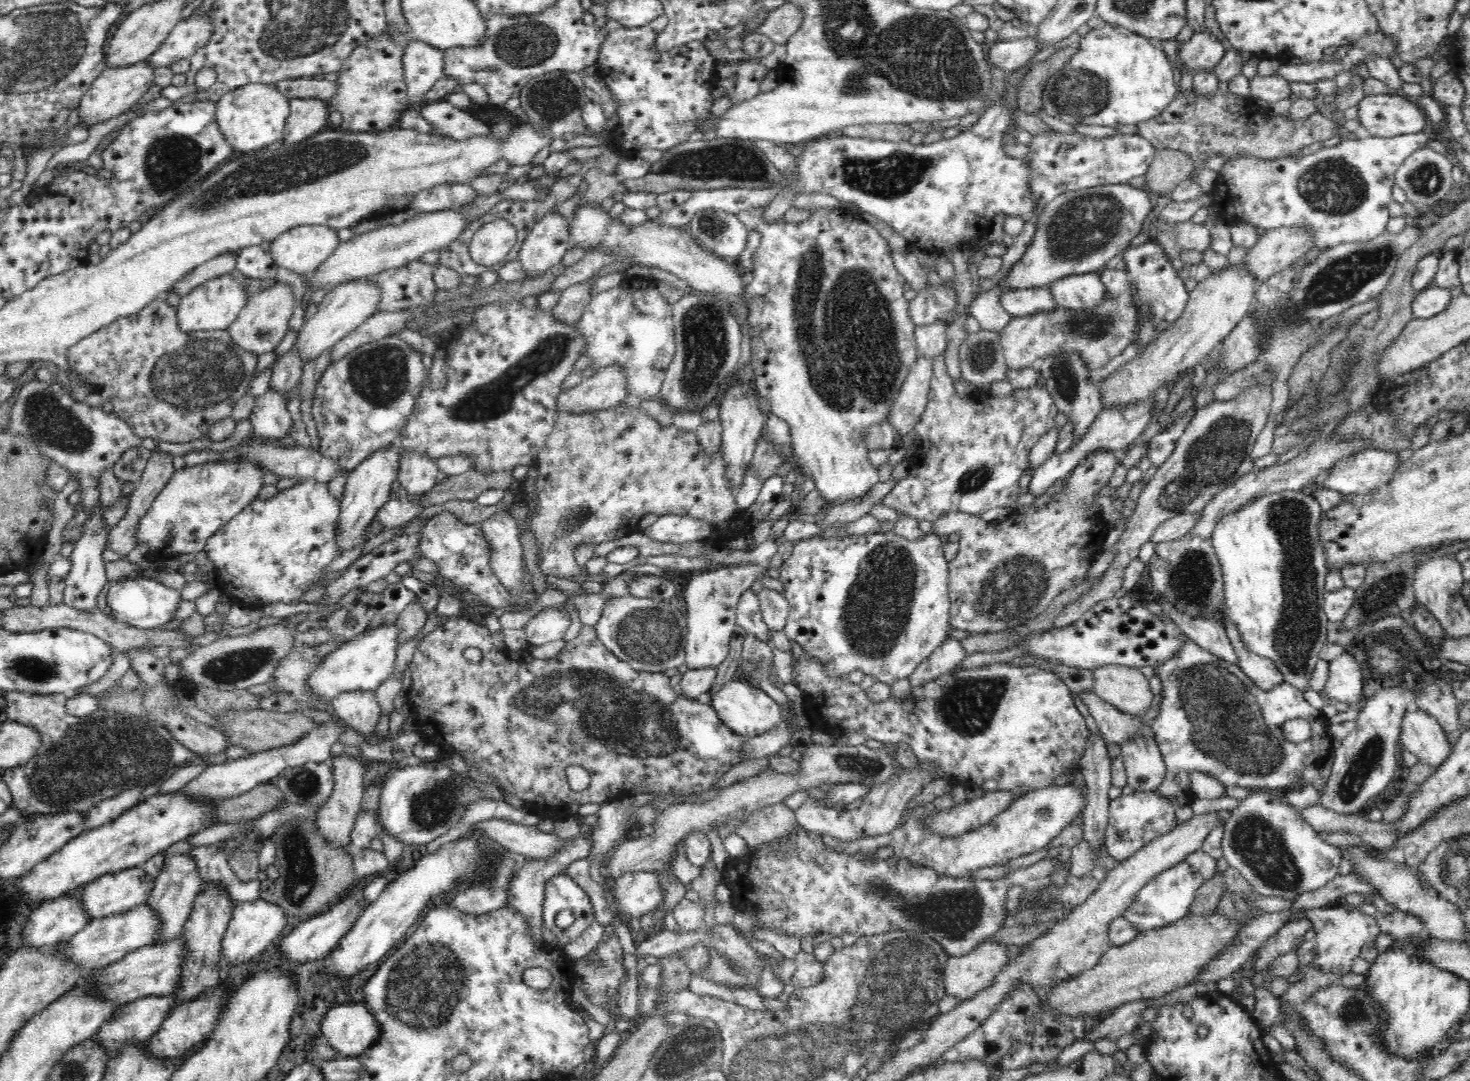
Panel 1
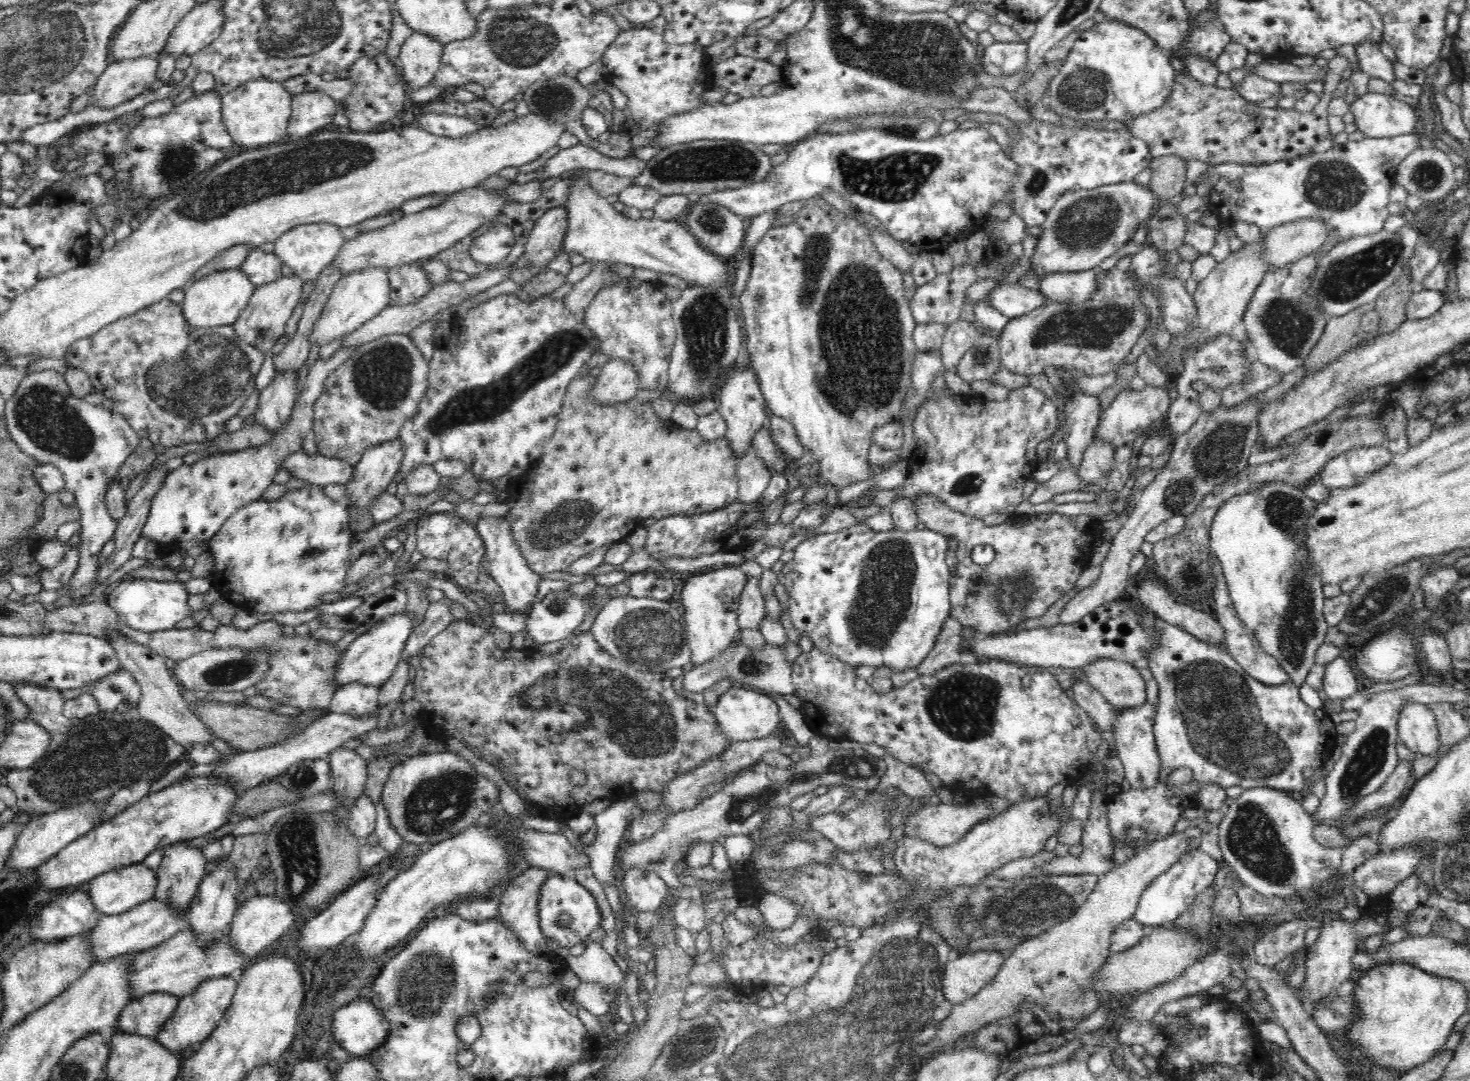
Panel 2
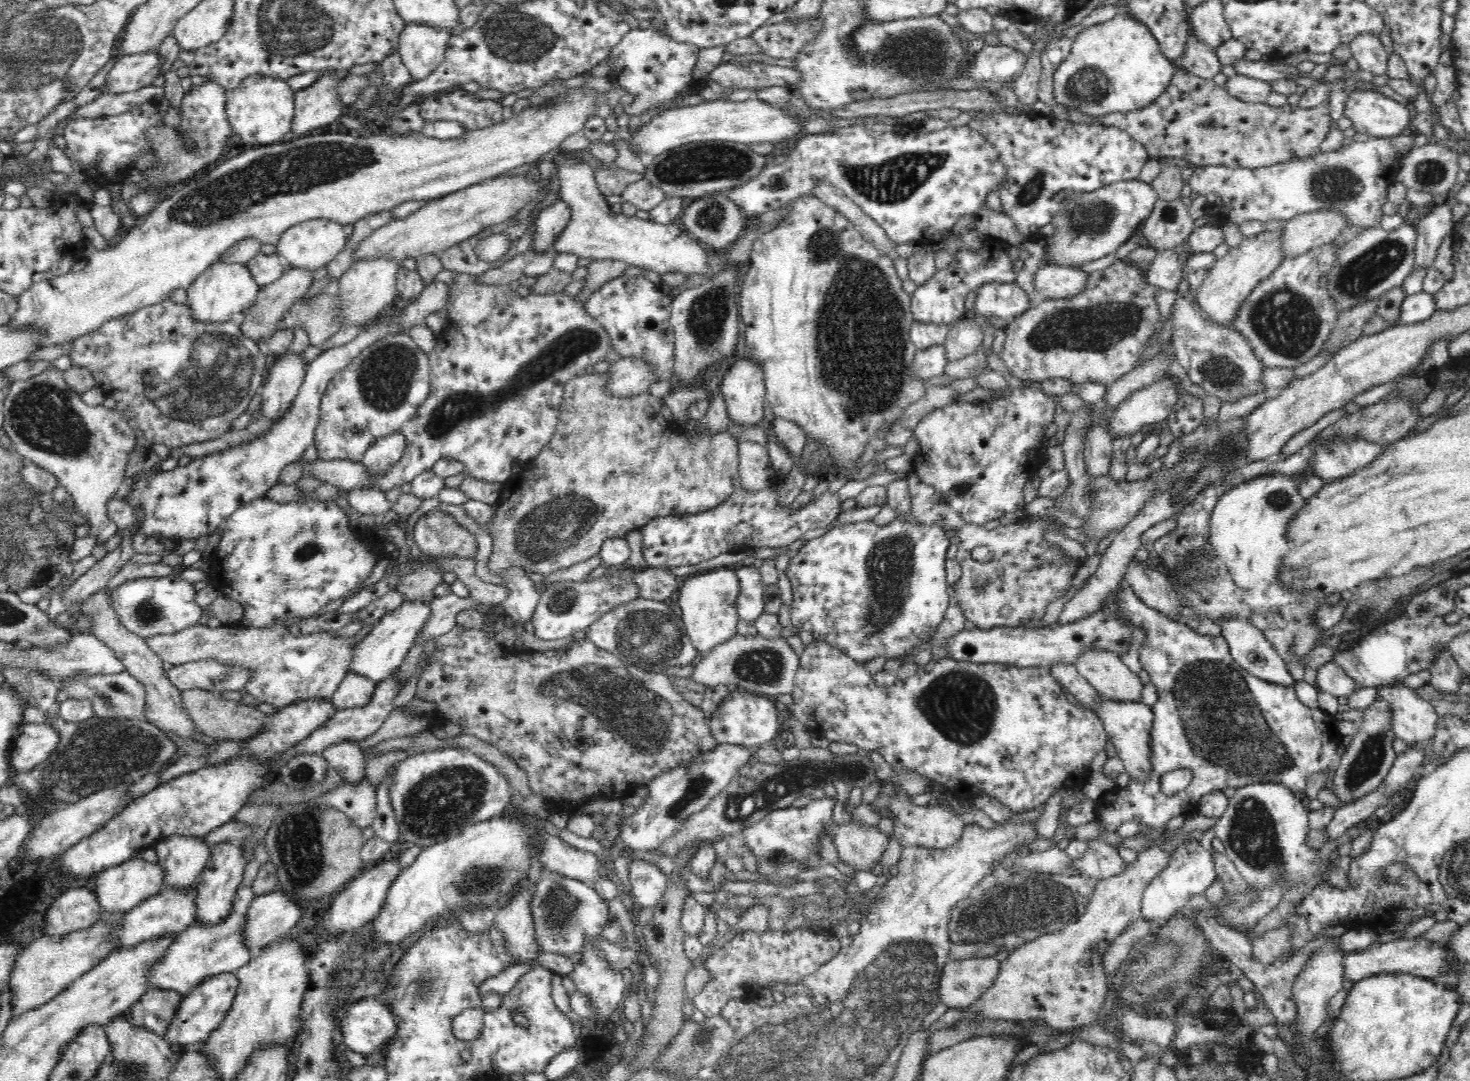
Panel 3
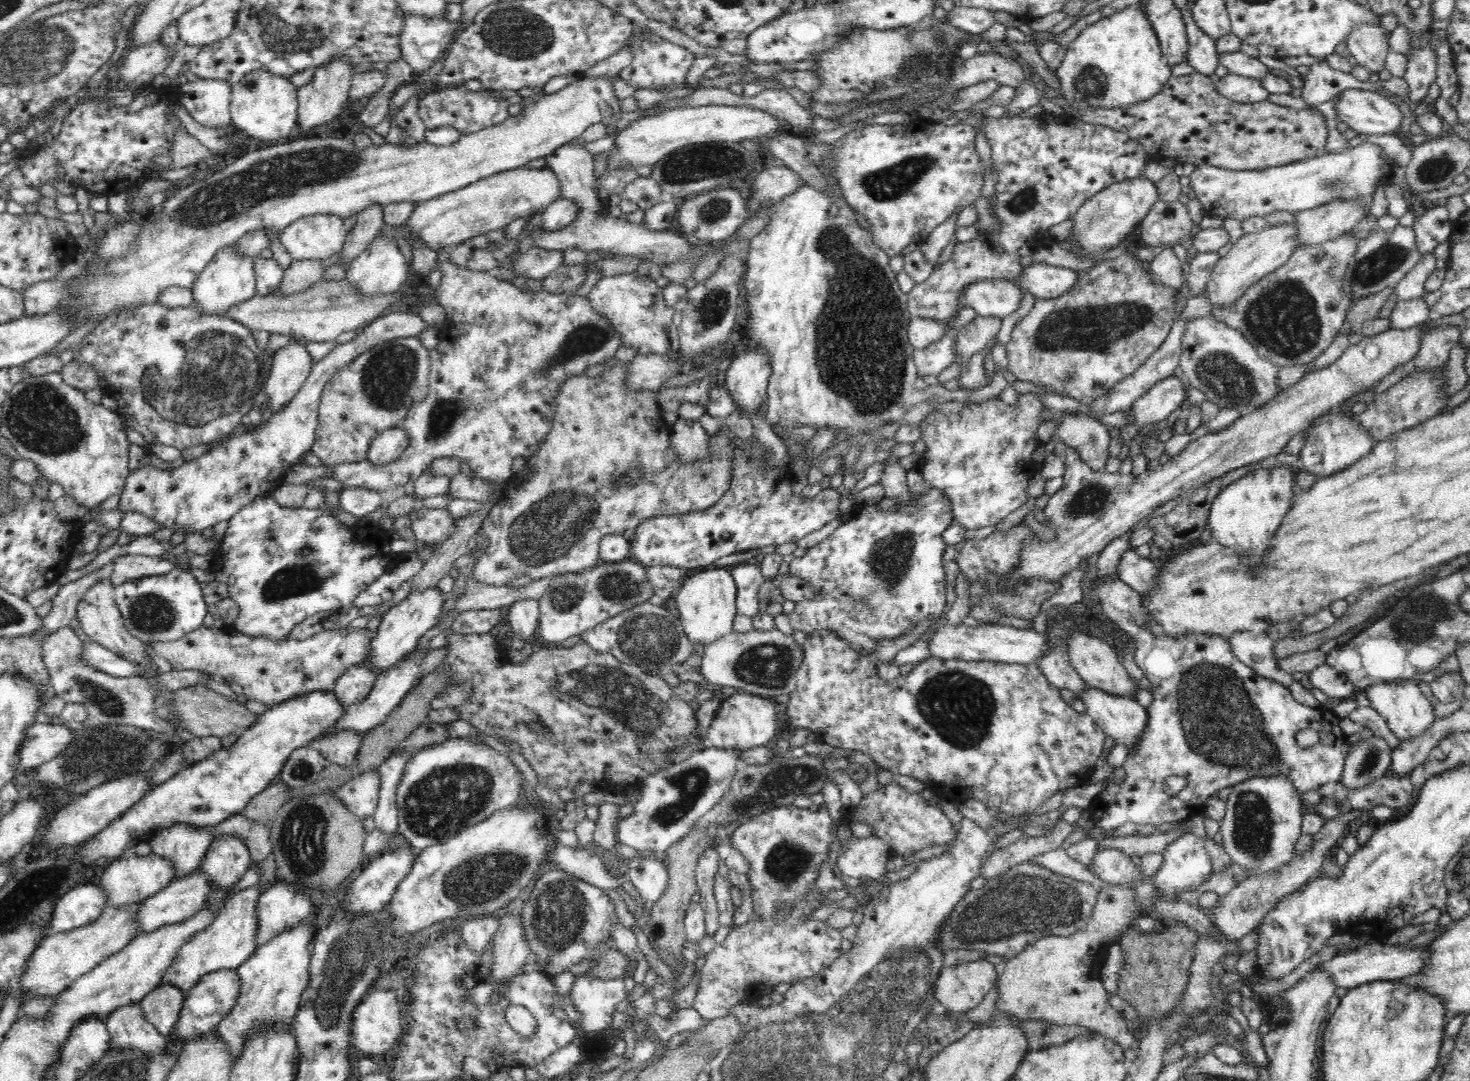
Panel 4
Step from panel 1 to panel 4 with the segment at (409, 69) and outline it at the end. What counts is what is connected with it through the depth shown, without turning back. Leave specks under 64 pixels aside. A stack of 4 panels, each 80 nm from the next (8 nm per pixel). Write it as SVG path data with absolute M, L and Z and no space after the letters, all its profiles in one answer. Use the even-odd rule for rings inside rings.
M405 16L401 31L401 59L414 69L415 74L425 73L454 40L460 26L459 21L427 18L426 16Z

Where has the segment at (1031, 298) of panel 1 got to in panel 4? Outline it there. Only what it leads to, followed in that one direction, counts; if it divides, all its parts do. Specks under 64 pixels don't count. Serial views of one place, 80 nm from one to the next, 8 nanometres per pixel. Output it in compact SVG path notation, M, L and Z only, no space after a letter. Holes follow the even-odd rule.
M982 279L972 282L962 293L960 304L971 306L982 317L1006 318L1022 300L1023 291L1014 281L1006 279Z

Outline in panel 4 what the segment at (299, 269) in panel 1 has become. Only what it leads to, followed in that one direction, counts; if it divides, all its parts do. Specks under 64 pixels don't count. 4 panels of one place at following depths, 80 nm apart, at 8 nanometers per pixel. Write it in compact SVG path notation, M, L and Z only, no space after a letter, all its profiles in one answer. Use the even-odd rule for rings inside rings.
M336 215L305 216L290 223L280 234L279 239L293 260L326 260L340 253L347 234L342 218Z

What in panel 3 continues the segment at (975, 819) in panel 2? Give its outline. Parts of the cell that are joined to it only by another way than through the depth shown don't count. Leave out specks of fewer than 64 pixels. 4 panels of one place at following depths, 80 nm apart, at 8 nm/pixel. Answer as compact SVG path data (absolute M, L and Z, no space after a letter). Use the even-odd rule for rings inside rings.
M887 782L881 787L876 799L871 802L871 808L877 811L881 818L893 816L894 829L889 835L889 840L898 840L902 848L908 846L926 846L932 849L945 849L952 846L963 833L963 828L969 822L970 818L965 815L958 815L946 809L946 804L939 802L935 805L916 805L912 803L911 797L904 793L904 790L892 782Z

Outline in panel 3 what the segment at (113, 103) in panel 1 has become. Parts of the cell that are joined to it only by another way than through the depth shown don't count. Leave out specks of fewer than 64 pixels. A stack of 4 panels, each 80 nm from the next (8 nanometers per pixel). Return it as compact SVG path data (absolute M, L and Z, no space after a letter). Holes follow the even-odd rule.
M150 51L132 56L118 56L116 64L106 76L104 84L106 93L132 92L152 85L153 80L162 73L162 58L158 52Z

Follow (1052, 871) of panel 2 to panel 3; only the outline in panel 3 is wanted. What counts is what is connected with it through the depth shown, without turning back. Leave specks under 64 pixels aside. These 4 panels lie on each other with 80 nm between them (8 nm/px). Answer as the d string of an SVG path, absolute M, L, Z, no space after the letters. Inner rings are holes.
M1104 839L1088 840L1088 850L1080 860L1072 860L1072 867L1082 876L1108 878L1126 870L1126 862L1118 849L1106 843Z

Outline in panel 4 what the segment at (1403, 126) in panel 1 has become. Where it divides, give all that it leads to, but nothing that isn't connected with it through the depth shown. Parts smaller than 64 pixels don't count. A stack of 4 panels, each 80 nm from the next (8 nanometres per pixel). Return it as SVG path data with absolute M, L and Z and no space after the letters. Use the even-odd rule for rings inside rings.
M1348 89L1335 96L1336 117L1359 134L1397 134L1404 115L1398 105L1376 93Z

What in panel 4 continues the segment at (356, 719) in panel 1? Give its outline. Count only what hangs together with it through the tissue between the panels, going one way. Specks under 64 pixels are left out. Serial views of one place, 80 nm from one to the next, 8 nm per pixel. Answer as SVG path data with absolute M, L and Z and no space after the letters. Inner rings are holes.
M366 663L347 668L336 680L333 691L340 703L347 706L362 702L372 690L379 674Z

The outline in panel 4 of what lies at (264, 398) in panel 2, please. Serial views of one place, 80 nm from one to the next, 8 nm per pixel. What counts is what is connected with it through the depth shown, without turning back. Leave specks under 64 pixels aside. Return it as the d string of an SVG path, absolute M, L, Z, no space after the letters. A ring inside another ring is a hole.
M296 340L272 352L272 355L271 372L263 390L267 394L264 406L275 413L296 396L314 364L306 345Z

